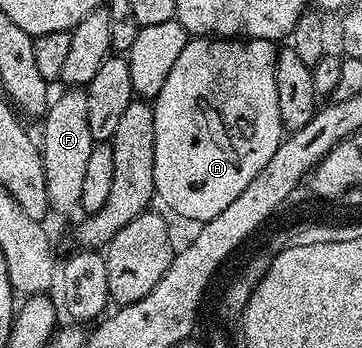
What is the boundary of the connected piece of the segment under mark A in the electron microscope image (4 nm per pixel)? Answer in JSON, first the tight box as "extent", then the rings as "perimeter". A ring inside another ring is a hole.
{"extent":[152,37,283,221],"perimeter":[[[193,37],[179,53],[163,89],[152,100],[155,113],[156,194],[185,219],[204,221],[219,217],[271,161],[279,149],[283,128],[279,117],[279,93],[275,93],[278,48],[271,39],[244,37]]]}

